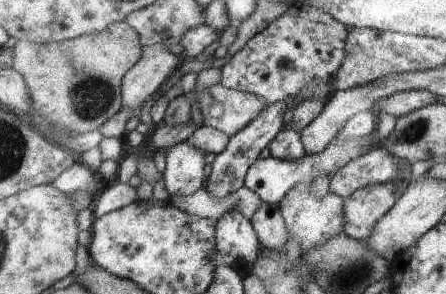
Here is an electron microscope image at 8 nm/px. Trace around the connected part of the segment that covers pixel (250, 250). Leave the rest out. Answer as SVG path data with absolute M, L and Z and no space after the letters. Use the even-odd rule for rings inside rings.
M229 212L220 220L218 226L218 251L223 254L226 265L238 270L244 278L251 275L251 273L255 273L256 267L265 253L253 220L251 221L239 212Z

